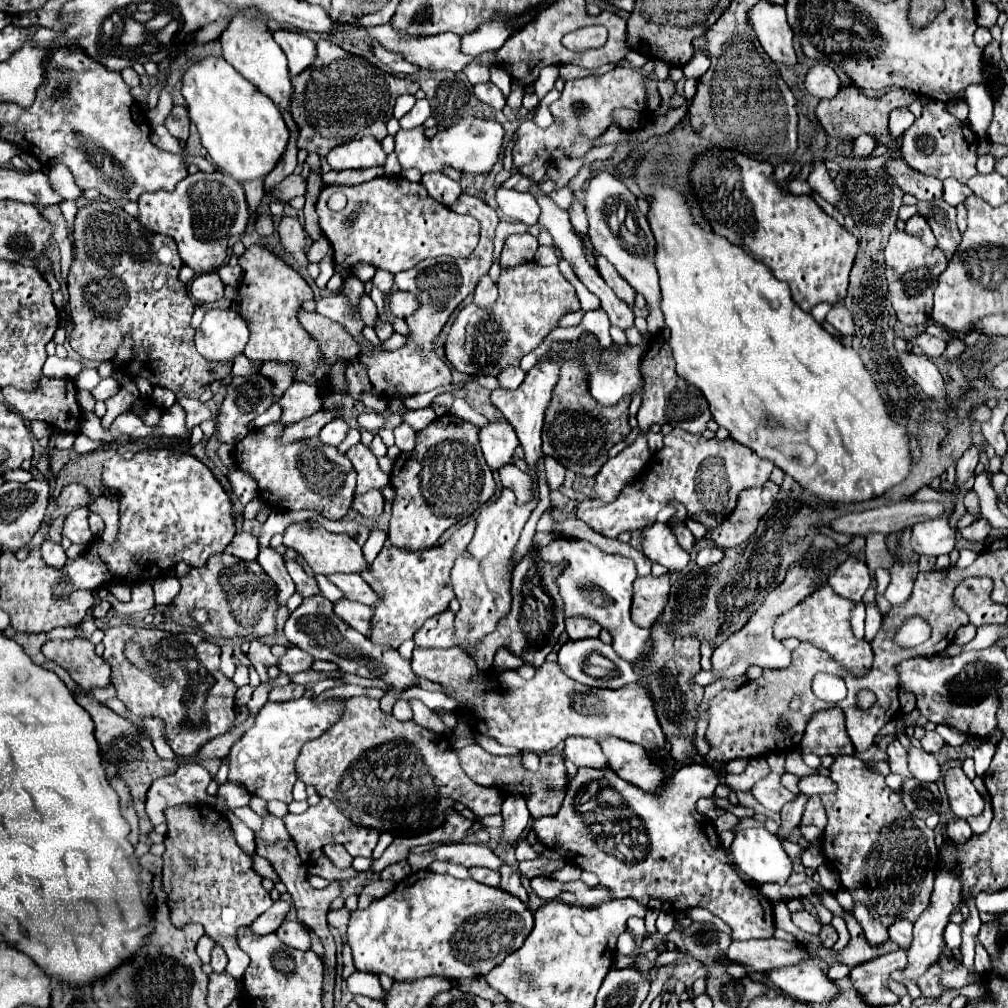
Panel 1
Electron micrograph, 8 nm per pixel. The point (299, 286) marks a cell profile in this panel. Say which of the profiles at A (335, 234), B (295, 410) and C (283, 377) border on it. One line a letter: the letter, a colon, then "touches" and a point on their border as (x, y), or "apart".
A: apart
B: touches (304, 381)
C: touches (285, 361)

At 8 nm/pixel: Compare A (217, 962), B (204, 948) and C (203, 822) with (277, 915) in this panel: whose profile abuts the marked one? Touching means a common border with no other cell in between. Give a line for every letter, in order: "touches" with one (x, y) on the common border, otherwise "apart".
A: apart
B: apart
C: touches (261, 913)

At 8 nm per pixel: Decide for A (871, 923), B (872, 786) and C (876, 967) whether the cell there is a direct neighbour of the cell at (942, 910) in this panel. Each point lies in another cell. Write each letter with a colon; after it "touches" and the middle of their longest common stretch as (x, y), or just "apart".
A: apart
B: touches (930, 896)
C: touches (907, 959)

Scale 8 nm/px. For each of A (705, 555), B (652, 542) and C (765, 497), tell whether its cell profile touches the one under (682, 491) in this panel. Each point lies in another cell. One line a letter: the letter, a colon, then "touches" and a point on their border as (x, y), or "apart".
A: apart
B: touches (647, 525)
C: touches (737, 501)

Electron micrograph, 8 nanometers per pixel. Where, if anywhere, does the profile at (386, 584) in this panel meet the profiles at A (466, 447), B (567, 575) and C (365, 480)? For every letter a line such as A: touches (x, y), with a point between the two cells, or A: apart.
A: touches (413, 550)
B: apart
C: apart

